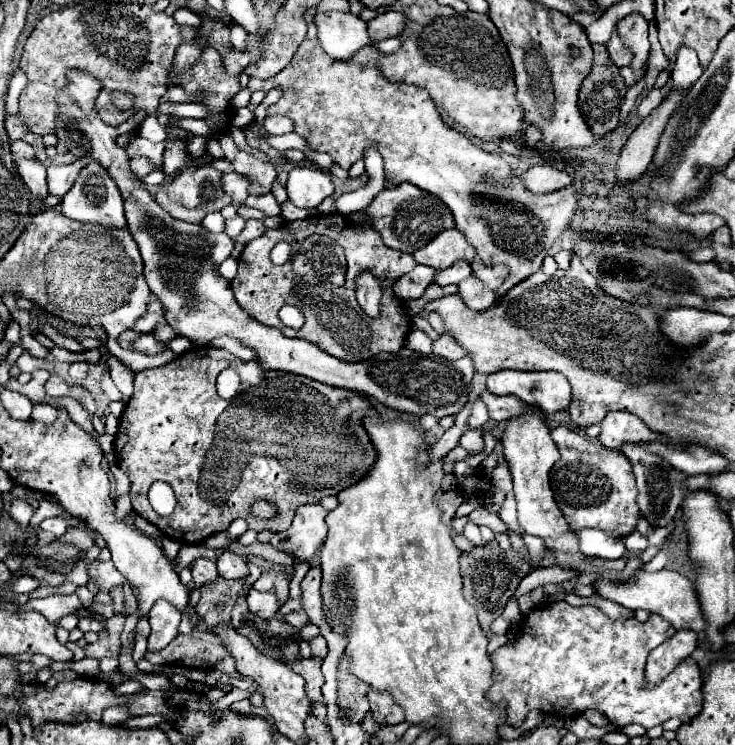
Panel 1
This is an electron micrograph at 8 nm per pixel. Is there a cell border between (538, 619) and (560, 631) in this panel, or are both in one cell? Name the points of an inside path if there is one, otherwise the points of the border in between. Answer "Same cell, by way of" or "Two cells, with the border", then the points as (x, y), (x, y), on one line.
Same cell, by way of (548, 626)

